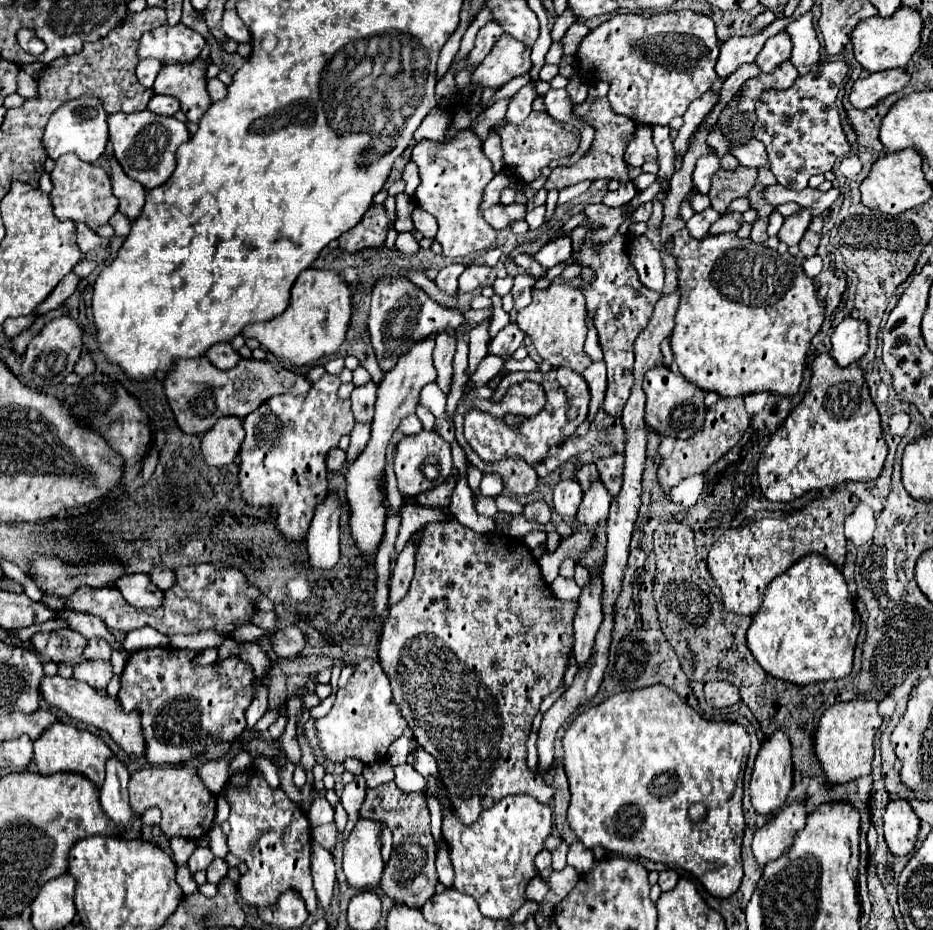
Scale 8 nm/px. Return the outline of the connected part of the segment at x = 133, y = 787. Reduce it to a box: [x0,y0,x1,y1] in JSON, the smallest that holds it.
[128,765,216,839]

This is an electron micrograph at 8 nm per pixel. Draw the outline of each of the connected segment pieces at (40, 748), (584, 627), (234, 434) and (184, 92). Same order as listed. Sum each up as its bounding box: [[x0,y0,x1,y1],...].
[[34,723,114,791],[574,577,604,669],[202,417,244,467],[152,61,212,123]]

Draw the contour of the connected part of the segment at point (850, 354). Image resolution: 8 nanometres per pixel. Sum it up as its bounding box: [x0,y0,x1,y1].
[830,317,868,367]

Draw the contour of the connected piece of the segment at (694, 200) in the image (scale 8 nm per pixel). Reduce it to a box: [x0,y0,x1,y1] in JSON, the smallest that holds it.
[690,193,710,213]

